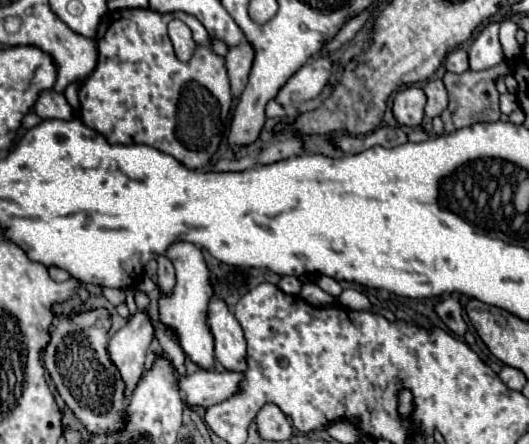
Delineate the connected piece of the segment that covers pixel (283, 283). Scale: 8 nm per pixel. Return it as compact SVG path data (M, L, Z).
M282 277L280 283L278 283L278 287L280 287L284 293L288 293L288 295L298 295L298 293L300 293L300 289L298 289L298 279L296 279L296 277Z

